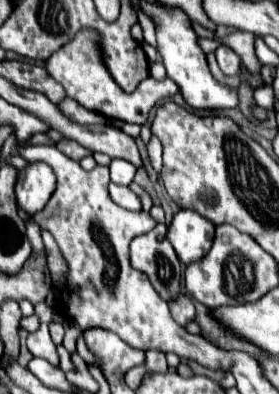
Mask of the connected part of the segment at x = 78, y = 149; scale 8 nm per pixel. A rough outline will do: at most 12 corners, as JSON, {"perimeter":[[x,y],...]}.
{"perimeter":[[66,139],[56,143],[74,161],[92,155],[90,149]]}

